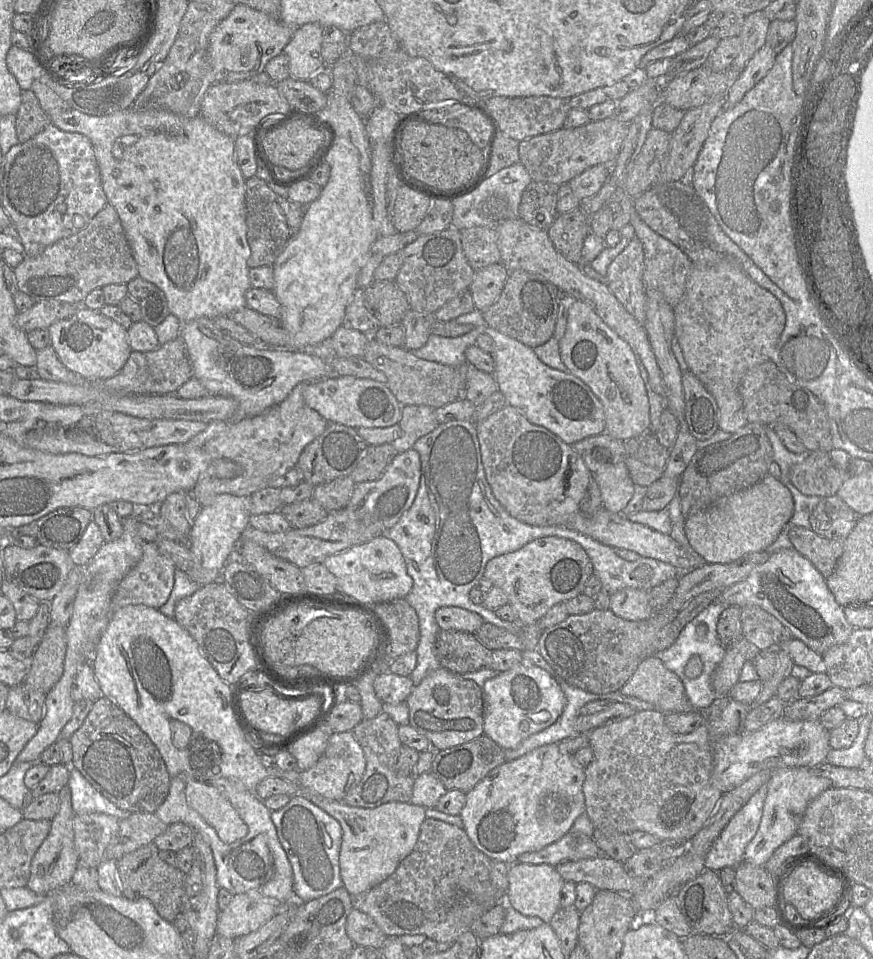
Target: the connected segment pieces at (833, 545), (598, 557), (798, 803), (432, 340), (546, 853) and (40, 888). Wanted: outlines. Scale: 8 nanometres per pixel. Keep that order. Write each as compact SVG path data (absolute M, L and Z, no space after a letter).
M801 526L790 528L788 537L793 547L809 559L825 579L832 574L843 552L845 540L828 539Z
M473 420L439 424L432 432L419 438L412 449L419 453L421 462L421 477L416 497L411 507L383 535L397 544L404 557L407 573L413 579L412 589L405 599L415 609L419 620L420 638L415 650L417 664L409 676L414 686L417 686L430 672L441 667L435 656L435 640L440 631L435 620L435 612L438 608L454 606L466 609L480 615L485 622L513 633L519 633L520 624L518 622L504 621L497 617L493 610L483 605L476 605L469 598L471 589L483 577L487 562L494 557L516 551L537 538L557 536L576 542L585 550L593 565L594 574L600 580L604 578L603 572L607 571L612 578L614 576L616 580L623 580L623 584L646 584L642 580L656 574L655 566L658 566L658 563L668 565L668 563L648 557L627 561L618 556L613 547L566 526L534 526L512 517L495 498L486 479L476 424Z
M791 767L773 770L767 785L768 794L759 828L744 852L744 861L755 866L764 866L779 846L797 834L800 820L808 804L822 792L832 788L830 779L811 774L810 767Z
M474 328L457 337L430 335L423 347L411 352L420 359L457 368L467 362L466 349L475 345L481 334L483 334L483 328Z
M569 831L562 838L539 851L521 854L515 863L547 864L555 867L564 862L596 858L600 855L603 854L592 837Z
M68 785L59 792L60 806L57 814L51 820L51 829L43 841L30 866L30 877L26 887L39 896L45 896L52 891L71 882L75 870L79 866L79 857L74 846L74 810L72 808L71 790Z

